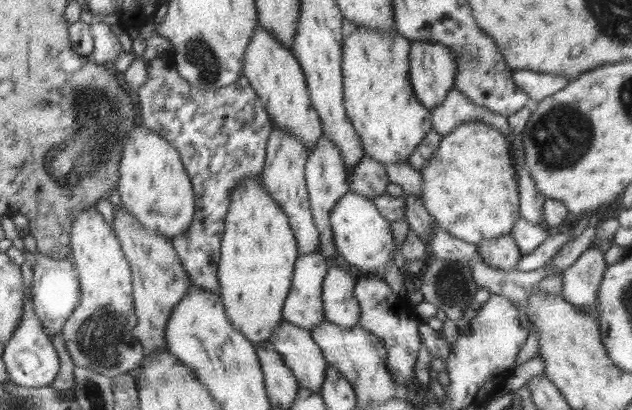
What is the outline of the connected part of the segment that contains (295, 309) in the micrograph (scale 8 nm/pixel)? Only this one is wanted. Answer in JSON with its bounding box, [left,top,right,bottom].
[282,250,327,331]

